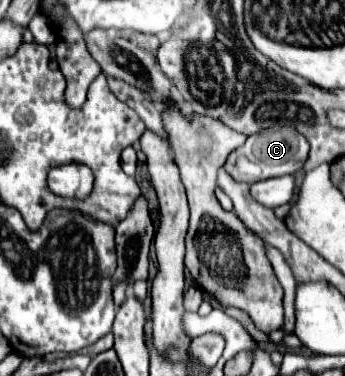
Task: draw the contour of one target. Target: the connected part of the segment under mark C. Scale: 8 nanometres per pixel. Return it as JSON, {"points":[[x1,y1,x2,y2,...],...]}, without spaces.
{"points":[[280,126,274,130,272,128,260,130,252,136,248,136,248,140,228,156,224,170,236,182,254,184,258,180,266,180,266,178,274,178,274,176,296,174,302,168,306,158,308,158,308,142,304,140,304,136,300,136,300,132,296,132,296,128,292,128,292,126]]}

